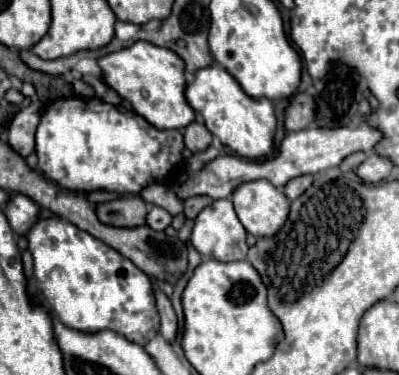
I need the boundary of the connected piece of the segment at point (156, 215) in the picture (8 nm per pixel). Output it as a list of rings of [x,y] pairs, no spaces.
[[[153,206],[151,212],[147,214],[147,226],[151,226],[153,230],[165,230],[171,224],[171,220],[173,216],[159,206]]]

